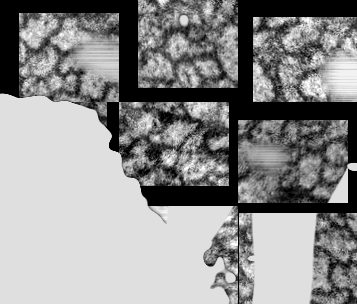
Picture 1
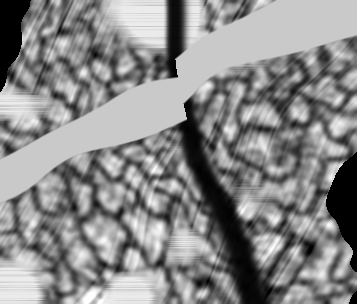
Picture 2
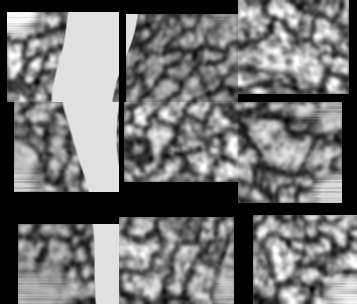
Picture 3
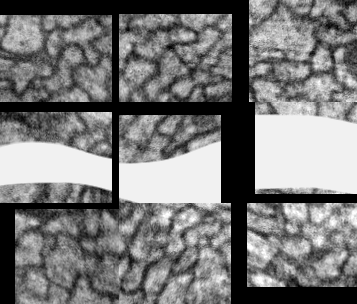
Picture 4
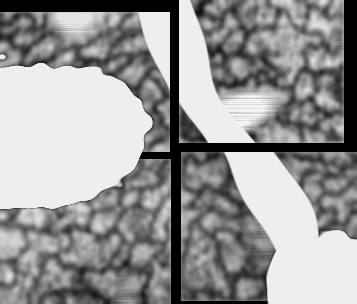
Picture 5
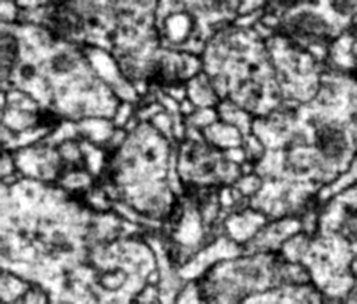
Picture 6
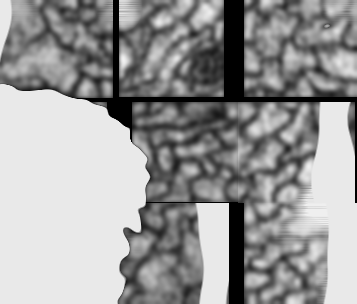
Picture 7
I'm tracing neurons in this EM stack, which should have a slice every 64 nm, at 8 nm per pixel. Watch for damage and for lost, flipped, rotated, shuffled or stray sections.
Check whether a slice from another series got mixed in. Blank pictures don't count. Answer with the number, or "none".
6

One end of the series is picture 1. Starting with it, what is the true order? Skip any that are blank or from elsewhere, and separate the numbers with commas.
1, 7, 4, 3, 5, 2

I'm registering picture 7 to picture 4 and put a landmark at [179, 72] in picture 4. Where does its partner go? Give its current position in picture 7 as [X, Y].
[293, 283]

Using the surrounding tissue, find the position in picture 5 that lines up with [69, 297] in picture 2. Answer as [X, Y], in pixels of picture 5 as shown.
[8, 45]

